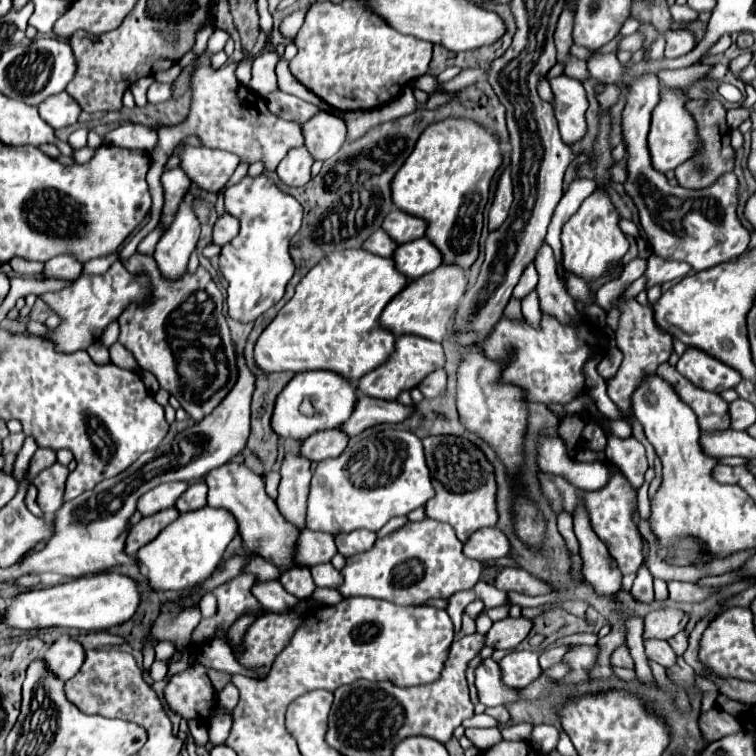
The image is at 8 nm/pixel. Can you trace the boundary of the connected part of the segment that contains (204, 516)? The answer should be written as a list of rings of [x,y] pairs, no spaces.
[[[203,507],[197,511],[181,513],[171,525],[167,525],[151,543],[141,547],[135,555],[137,563],[147,567],[147,583],[151,591],[183,591],[203,583],[223,557],[223,549],[235,537],[235,521],[223,509]]]

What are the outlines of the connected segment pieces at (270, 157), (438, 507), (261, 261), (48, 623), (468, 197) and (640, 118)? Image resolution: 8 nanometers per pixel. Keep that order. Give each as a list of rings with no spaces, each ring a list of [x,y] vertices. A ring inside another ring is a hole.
[[[215,29],[208,40],[205,53],[197,61],[195,71],[191,75],[191,111],[189,111],[189,117],[175,127],[163,127],[163,129],[157,131],[159,133],[159,143],[157,143],[157,149],[151,153],[153,167],[147,173],[147,183],[149,183],[149,191],[151,191],[151,197],[153,197],[151,219],[122,248],[119,260],[127,259],[133,255],[137,251],[139,243],[149,234],[150,228],[153,231],[155,225],[159,223],[161,209],[163,209],[163,187],[161,187],[163,167],[167,163],[167,155],[177,147],[177,143],[183,137],[195,133],[195,135],[201,137],[205,147],[231,151],[231,153],[239,155],[241,161],[247,161],[247,163],[263,161],[267,171],[275,171],[279,161],[287,155],[289,149],[303,145],[301,127],[297,123],[283,121],[283,119],[275,117],[273,113],[269,113],[267,103],[265,103],[263,97],[257,97],[247,87],[239,85],[239,81],[235,79],[237,63],[221,67],[221,69],[213,69],[210,56],[221,51],[228,39],[229,35],[225,31]]]
[[[425,437],[423,439],[427,467],[431,471],[431,483],[435,497],[427,501],[425,513],[429,519],[449,523],[455,529],[459,541],[467,541],[471,533],[497,523],[495,511],[495,477],[493,467],[485,455],[463,437]]]
[[[259,175],[243,177],[225,191],[225,211],[241,221],[241,231],[221,249],[219,273],[229,281],[229,315],[247,323],[273,307],[283,297],[287,281],[293,277],[295,267],[289,255],[289,241],[301,227],[303,207],[293,195],[283,193],[273,179]]]
[[[97,573],[71,579],[63,585],[23,591],[13,597],[3,613],[3,621],[11,629],[43,629],[67,627],[81,631],[101,631],[127,621],[139,605],[139,589],[133,579],[119,573]]]
[[[445,119],[429,125],[413,153],[391,181],[391,201],[401,211],[425,219],[425,237],[441,251],[443,265],[459,265],[469,273],[479,257],[479,235],[489,185],[501,165],[499,141],[467,119]]]
[[[645,73],[637,77],[629,85],[627,103],[623,109],[621,129],[623,129],[623,143],[627,147],[627,181],[625,191],[633,199],[643,235],[647,237],[655,255],[663,259],[675,259],[689,263],[695,271],[711,269],[719,263],[727,263],[737,259],[749,243],[749,231],[741,227],[737,221],[737,177],[733,173],[721,175],[713,185],[705,189],[683,189],[671,187],[667,177],[661,171],[651,167],[651,155],[647,147],[647,133],[651,111],[659,103],[659,83],[653,73]],[[713,233],[723,233],[725,243],[717,243]]]

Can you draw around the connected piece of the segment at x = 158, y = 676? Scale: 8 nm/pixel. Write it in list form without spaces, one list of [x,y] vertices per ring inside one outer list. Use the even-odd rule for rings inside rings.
[[[168,660],[165,661],[154,661],[148,670],[149,675],[153,680],[163,680],[166,678],[168,673]]]

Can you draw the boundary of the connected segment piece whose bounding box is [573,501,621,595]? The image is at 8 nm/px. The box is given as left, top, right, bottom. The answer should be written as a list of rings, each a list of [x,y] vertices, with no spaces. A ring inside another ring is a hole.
[[[579,501],[573,511],[573,531],[579,541],[579,555],[583,561],[583,577],[603,595],[613,595],[621,589],[621,573],[611,559],[607,547],[591,529],[591,519],[585,505]]]

